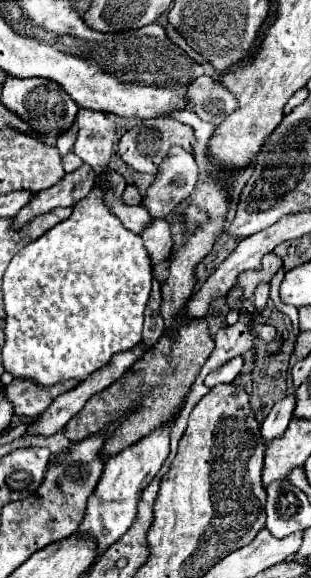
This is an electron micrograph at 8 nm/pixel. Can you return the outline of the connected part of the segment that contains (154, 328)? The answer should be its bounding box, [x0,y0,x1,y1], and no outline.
[142,279,164,348]

